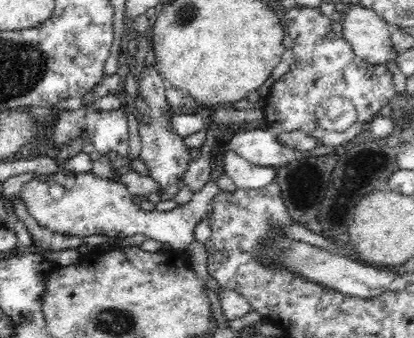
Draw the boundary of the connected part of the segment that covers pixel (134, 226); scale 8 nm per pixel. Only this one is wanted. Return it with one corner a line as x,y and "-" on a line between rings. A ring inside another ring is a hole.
60,170
52,174
35,175
23,186
19,197
30,216
40,226
58,234
78,238
94,235
123,238
143,234
146,239
153,238
162,244
170,244
171,248
184,250
194,241
194,227
206,218
210,202
218,192
221,192
221,189
210,175
208,182
192,196
190,202
178,205
170,211
158,211
154,207
138,206
126,185
118,180
100,178
92,172
73,173
-
54,186
64,188
64,194
58,200
50,194
50,188

